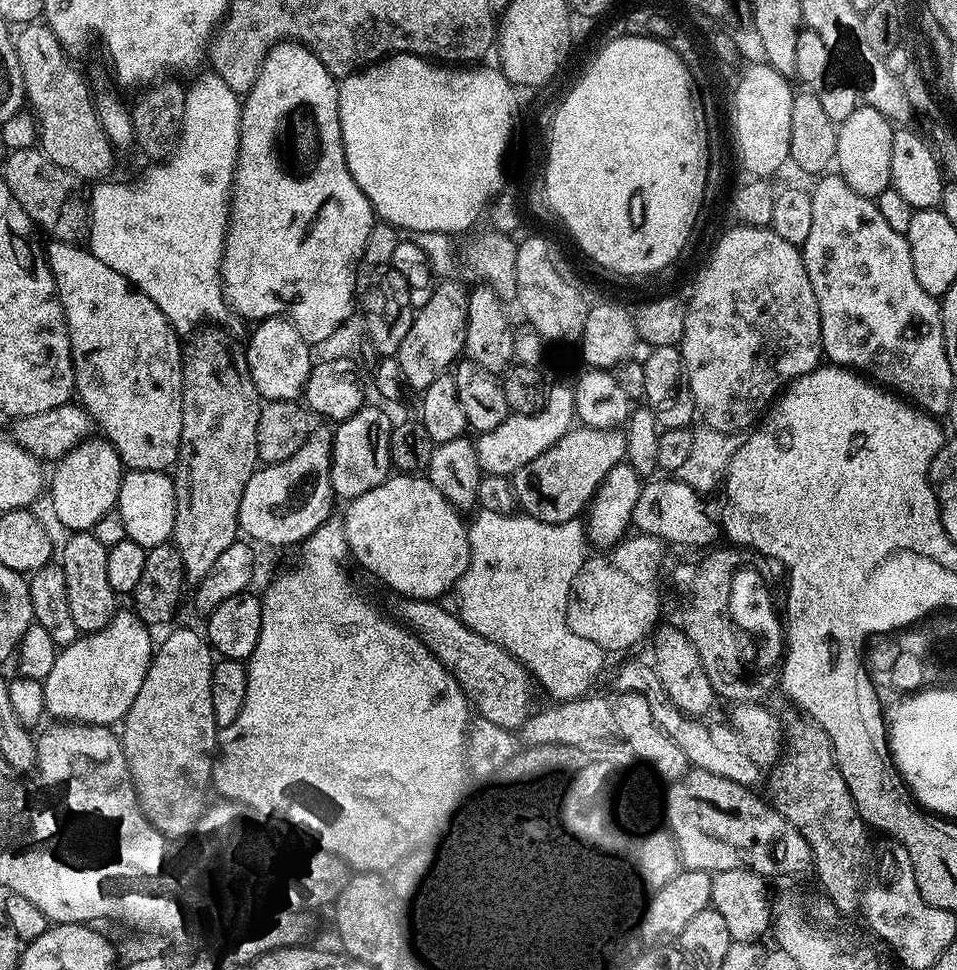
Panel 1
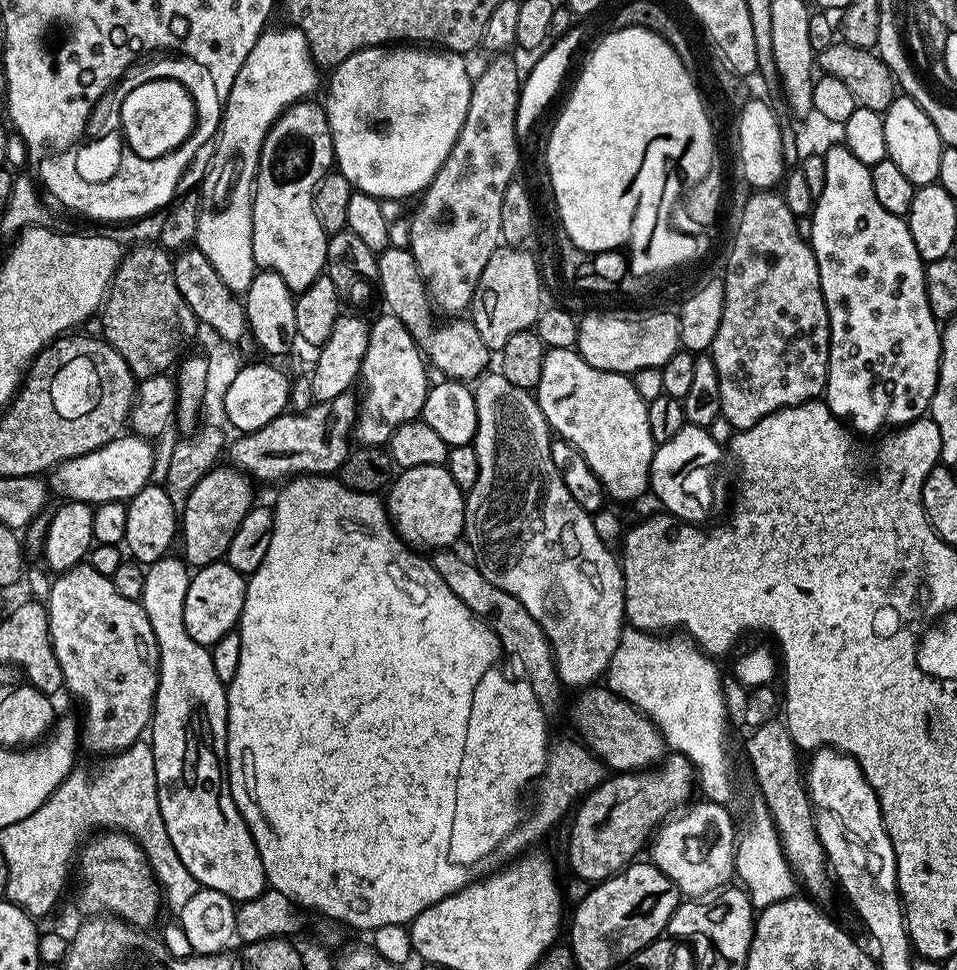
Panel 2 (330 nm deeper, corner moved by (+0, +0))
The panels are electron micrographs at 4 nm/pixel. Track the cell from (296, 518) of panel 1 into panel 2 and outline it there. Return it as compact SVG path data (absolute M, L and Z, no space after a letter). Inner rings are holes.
M216 466L194 486L182 513L183 559L193 569L213 564L227 553L234 530L242 526L242 518L254 507L253 481L235 467Z

